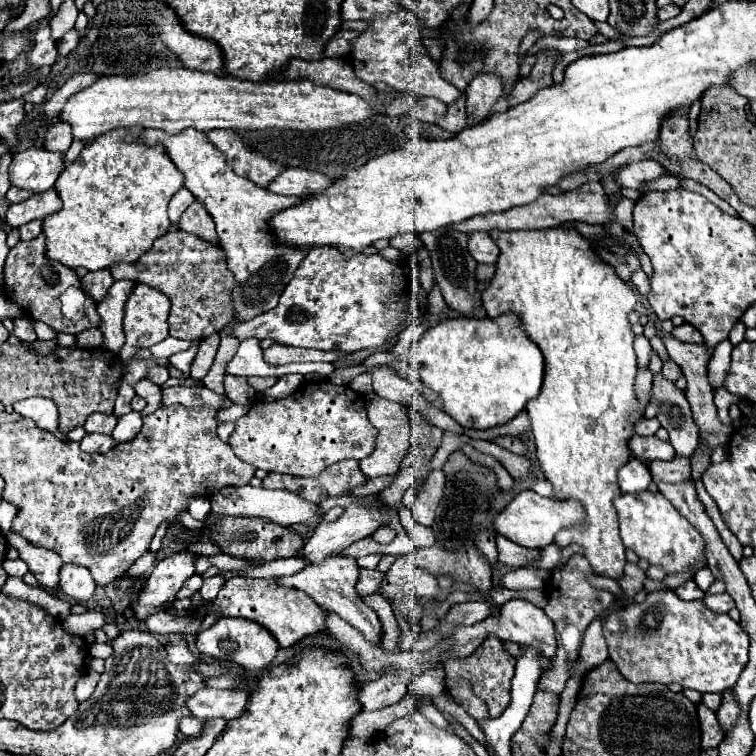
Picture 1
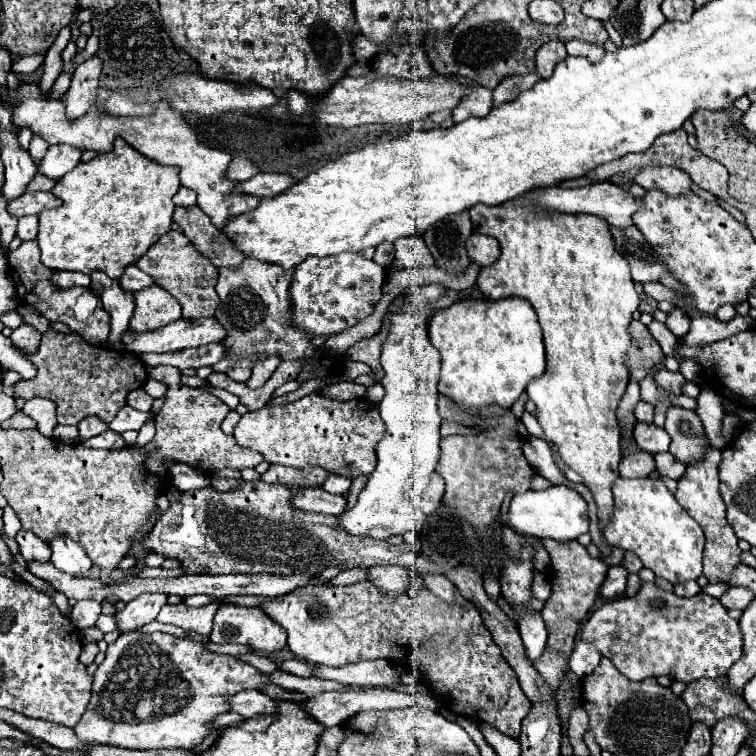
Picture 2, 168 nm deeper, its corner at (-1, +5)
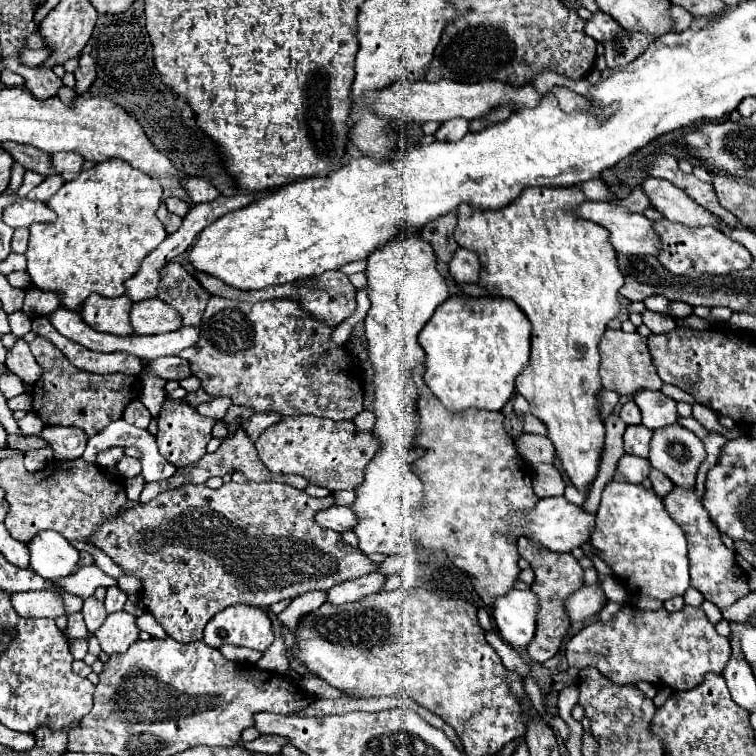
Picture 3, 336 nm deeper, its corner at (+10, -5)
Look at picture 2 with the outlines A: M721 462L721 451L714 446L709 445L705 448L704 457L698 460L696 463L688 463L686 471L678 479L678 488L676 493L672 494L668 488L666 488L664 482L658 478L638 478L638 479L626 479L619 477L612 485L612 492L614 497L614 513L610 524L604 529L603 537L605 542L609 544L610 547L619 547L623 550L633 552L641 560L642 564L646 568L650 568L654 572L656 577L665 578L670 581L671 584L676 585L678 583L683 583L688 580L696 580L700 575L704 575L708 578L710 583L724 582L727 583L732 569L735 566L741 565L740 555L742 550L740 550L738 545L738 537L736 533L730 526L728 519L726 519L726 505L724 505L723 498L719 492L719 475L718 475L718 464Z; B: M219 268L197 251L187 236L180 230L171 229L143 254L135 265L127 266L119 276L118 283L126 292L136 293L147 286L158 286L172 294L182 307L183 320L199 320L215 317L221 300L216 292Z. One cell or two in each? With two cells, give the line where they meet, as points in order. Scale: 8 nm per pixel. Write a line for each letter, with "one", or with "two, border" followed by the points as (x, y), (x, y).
A: two, border (674, 494), (675, 500), (697, 522), (704, 534), (702, 552), (703, 573)
B: two, border (134, 265), (147, 273), (152, 278), (154, 284)

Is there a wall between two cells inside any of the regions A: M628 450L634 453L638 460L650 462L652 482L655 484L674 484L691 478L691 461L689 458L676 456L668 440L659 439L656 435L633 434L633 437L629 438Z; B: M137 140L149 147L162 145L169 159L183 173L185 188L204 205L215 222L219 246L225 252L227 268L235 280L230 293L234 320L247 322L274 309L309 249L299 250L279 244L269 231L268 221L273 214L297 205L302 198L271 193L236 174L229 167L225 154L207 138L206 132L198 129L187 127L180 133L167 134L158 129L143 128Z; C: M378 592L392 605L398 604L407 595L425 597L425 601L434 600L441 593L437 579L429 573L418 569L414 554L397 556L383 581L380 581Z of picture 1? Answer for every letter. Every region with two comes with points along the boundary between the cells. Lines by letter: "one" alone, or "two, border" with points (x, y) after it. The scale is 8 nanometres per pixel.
A: two, border (676, 456), (668, 460), (654, 459), (649, 461)
B: one
C: one

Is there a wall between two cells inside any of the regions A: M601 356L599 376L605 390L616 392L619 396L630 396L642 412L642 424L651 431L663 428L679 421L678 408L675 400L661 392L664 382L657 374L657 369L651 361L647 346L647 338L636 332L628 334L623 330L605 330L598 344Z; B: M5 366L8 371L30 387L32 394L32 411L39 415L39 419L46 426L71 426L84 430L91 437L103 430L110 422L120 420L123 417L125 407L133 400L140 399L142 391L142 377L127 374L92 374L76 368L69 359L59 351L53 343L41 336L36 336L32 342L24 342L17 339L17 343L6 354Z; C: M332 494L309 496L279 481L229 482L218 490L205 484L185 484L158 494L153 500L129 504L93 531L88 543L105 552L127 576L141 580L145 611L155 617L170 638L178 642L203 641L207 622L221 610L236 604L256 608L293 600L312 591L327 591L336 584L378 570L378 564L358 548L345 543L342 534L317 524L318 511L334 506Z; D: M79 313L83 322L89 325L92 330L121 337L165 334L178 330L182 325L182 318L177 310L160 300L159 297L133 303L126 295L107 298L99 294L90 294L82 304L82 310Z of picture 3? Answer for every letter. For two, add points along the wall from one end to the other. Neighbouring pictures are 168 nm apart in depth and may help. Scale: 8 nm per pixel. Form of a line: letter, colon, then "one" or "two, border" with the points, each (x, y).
A: two, border (659, 391), (640, 389), (631, 396)
B: two, border (28, 342), (30, 351), (41, 369), (40, 376), (30, 387)
C: one
D: two, border (134, 303), (130, 307), (129, 312), (129, 320), (134, 334)

